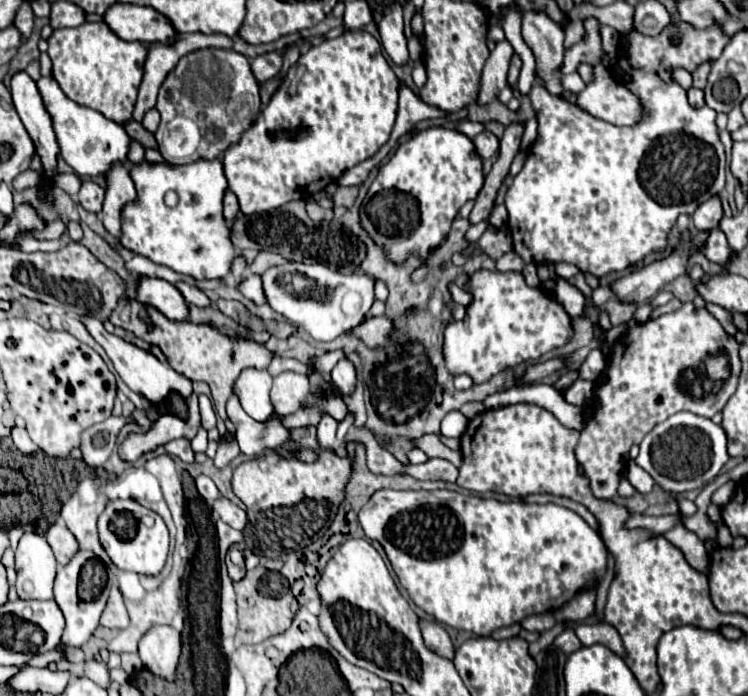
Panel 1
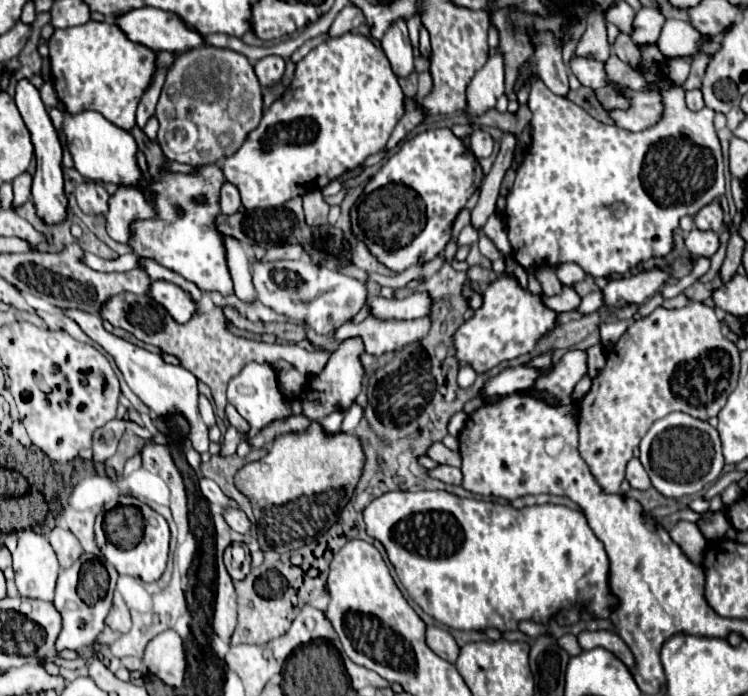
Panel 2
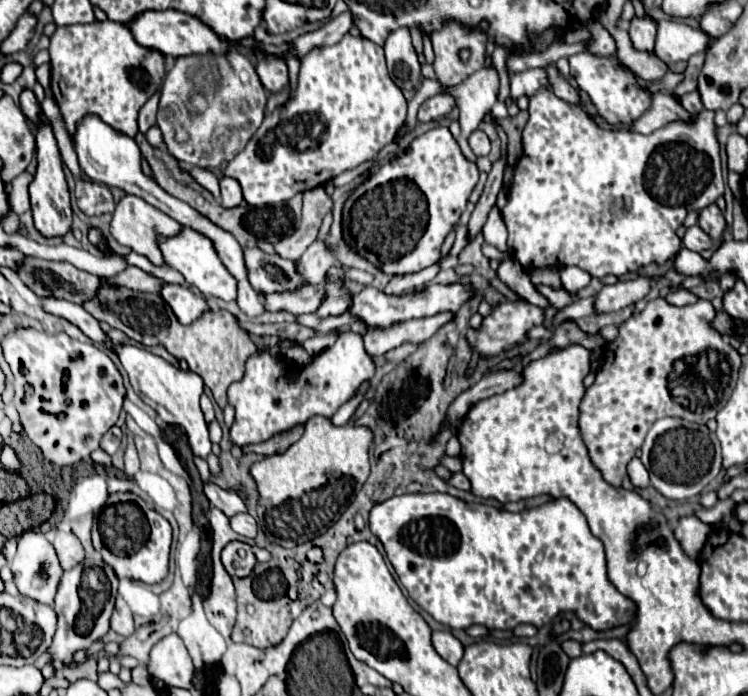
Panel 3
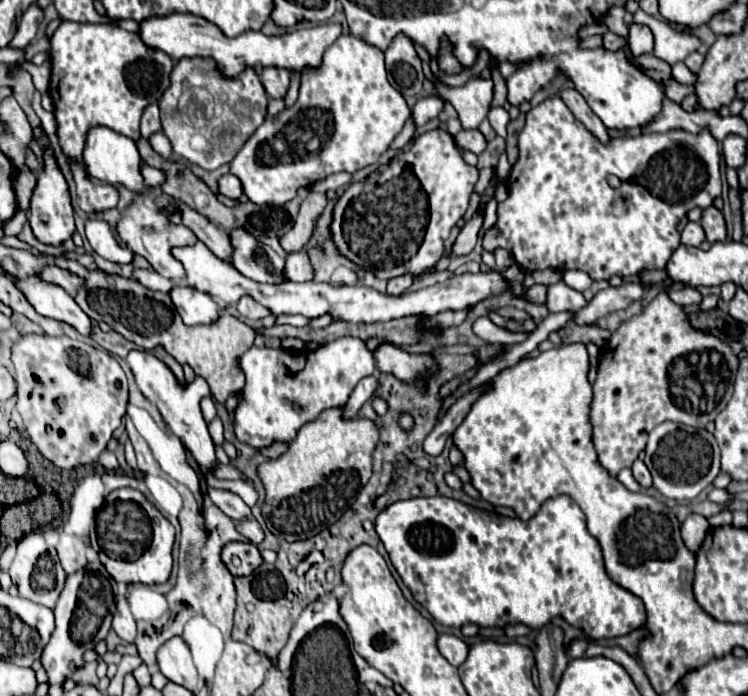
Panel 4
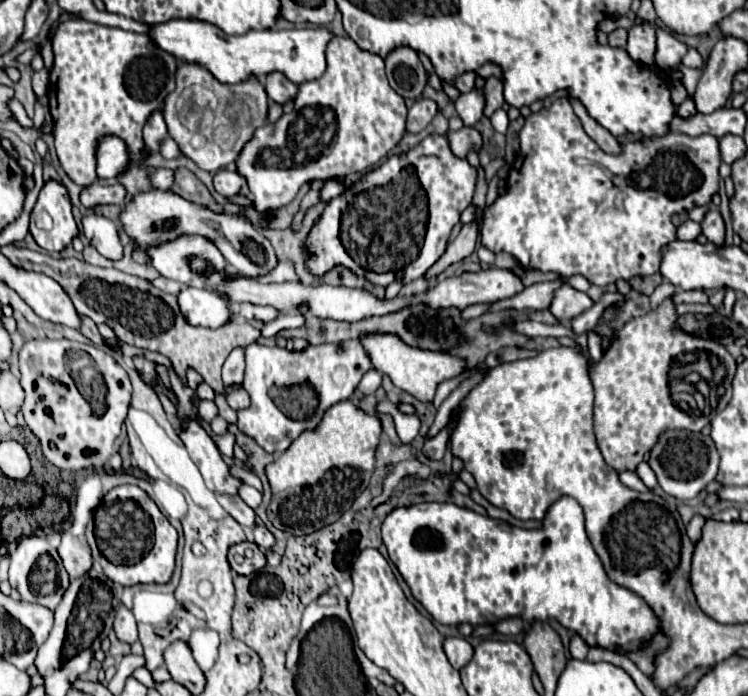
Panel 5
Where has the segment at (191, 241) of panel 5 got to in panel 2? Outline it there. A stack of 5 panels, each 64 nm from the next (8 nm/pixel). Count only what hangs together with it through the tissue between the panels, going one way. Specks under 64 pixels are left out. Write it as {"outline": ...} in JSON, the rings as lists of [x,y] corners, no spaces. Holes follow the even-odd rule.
{"outline":[[[118,186],[108,200],[106,232],[112,240],[126,244],[126,238],[130,238],[130,230],[126,230],[126,226],[130,226],[134,218],[150,218],[150,206],[146,206],[138,188]]]}

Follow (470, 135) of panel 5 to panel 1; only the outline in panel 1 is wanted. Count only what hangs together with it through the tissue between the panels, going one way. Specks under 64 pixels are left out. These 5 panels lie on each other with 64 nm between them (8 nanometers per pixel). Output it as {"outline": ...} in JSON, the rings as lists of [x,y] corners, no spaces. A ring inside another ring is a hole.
{"outline":[[[482,132],[474,138],[474,144],[476,144],[476,150],[482,158],[490,158],[498,152],[498,146],[500,146],[500,140],[492,134],[492,132]]]}

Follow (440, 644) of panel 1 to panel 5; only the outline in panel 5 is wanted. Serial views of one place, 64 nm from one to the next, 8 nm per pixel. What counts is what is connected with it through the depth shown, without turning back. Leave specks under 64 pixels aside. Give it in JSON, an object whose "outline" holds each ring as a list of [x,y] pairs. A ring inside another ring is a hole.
{"outline":[[[444,638],[444,652],[450,660],[450,664],[460,670],[462,666],[466,666],[466,662],[470,662],[472,658],[472,646],[464,640],[464,638]]]}

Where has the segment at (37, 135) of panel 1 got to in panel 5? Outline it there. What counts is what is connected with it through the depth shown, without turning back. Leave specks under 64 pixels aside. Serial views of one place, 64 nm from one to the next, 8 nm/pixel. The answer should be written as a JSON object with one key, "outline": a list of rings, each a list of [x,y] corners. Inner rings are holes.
{"outline":[[[48,180],[42,186],[30,214],[30,234],[44,250],[50,252],[60,252],[74,236],[78,236],[70,196],[64,184]]]}

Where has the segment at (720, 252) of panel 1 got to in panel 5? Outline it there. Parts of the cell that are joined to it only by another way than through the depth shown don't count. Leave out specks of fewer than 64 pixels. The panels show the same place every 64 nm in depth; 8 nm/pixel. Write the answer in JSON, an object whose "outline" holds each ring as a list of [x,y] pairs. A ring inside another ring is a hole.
{"outline":[[[688,220],[688,226],[680,226],[678,228],[678,240],[696,240],[702,234],[700,224]]]}

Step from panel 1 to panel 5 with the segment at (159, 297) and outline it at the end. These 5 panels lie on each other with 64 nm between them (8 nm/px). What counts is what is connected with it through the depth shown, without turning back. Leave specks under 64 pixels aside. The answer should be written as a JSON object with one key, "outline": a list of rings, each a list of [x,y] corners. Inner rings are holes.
{"outline":[[[182,288],[178,294],[178,306],[190,326],[218,328],[230,320],[230,306],[226,298],[208,288]]]}

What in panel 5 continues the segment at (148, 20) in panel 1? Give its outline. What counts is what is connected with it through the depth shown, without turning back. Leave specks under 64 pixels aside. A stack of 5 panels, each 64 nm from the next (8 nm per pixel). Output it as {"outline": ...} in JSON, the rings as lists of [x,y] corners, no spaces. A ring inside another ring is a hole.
{"outline":[[[172,18],[162,24],[152,24],[148,30],[150,40],[172,54],[178,62],[198,62],[206,66],[220,82],[236,84],[246,80],[250,74],[262,78],[270,72],[282,72],[294,84],[320,78],[326,70],[324,50],[334,34],[320,26],[320,28],[304,28],[304,30],[250,30],[242,36],[228,36],[218,26],[204,22],[204,20],[180,20]]]}

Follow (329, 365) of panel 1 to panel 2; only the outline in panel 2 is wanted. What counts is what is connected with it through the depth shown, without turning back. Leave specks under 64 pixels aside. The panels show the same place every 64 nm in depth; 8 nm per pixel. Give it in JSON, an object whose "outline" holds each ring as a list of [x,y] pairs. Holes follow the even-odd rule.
{"outline":[[[118,294],[118,298],[112,298],[106,304],[106,310],[102,310],[102,318],[108,320],[112,326],[124,328],[130,334],[134,334],[138,340],[158,346],[162,352],[172,354],[180,360],[180,364],[192,372],[200,382],[208,384],[212,390],[212,396],[216,400],[218,414],[222,412],[220,418],[224,418],[224,404],[226,404],[226,384],[248,364],[248,362],[258,362],[258,364],[272,364],[276,360],[286,360],[298,368],[304,376],[314,376],[320,374],[330,360],[330,350],[318,350],[318,352],[308,352],[296,344],[264,344],[248,338],[238,338],[226,328],[226,316],[222,308],[212,308],[210,312],[202,312],[200,316],[194,316],[188,324],[178,324],[162,306],[156,302],[150,302],[146,296],[138,294]]]}

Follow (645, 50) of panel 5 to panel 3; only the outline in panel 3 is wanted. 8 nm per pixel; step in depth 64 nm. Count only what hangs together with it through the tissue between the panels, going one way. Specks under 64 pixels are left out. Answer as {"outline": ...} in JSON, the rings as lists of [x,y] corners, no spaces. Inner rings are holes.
{"outline":[[[652,16],[632,18],[630,22],[630,38],[636,50],[654,50],[654,38],[656,38],[656,20]]]}

